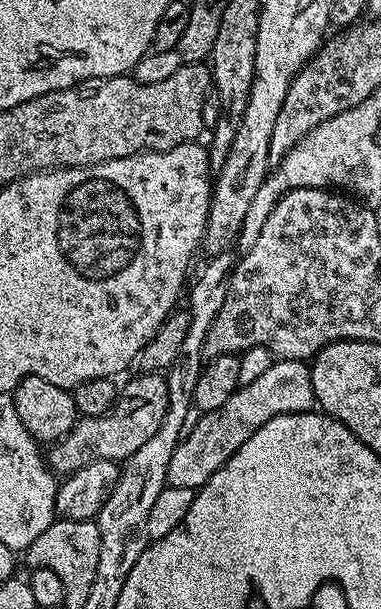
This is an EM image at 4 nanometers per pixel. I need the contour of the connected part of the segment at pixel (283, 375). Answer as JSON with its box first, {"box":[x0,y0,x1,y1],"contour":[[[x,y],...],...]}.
{"box":[168,360,316,490],"contour":[[[276,360],[272,367],[258,376],[258,380],[241,386],[222,404],[222,408],[214,408],[199,415],[200,419],[191,423],[190,429],[174,448],[174,456],[170,456],[168,469],[168,485],[174,488],[190,488],[199,490],[266,424],[266,420],[274,420],[274,416],[283,414],[306,414],[316,406],[312,371],[307,361]]]}

